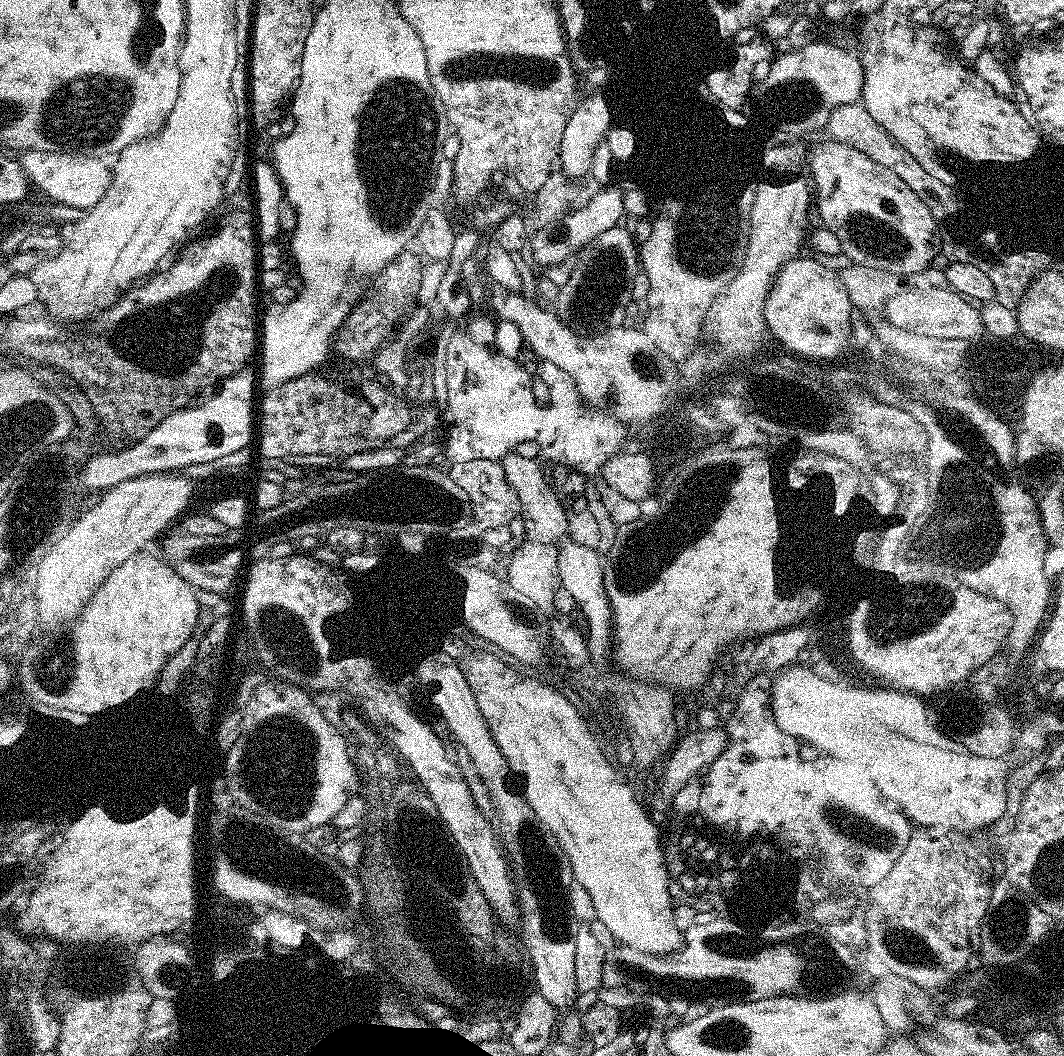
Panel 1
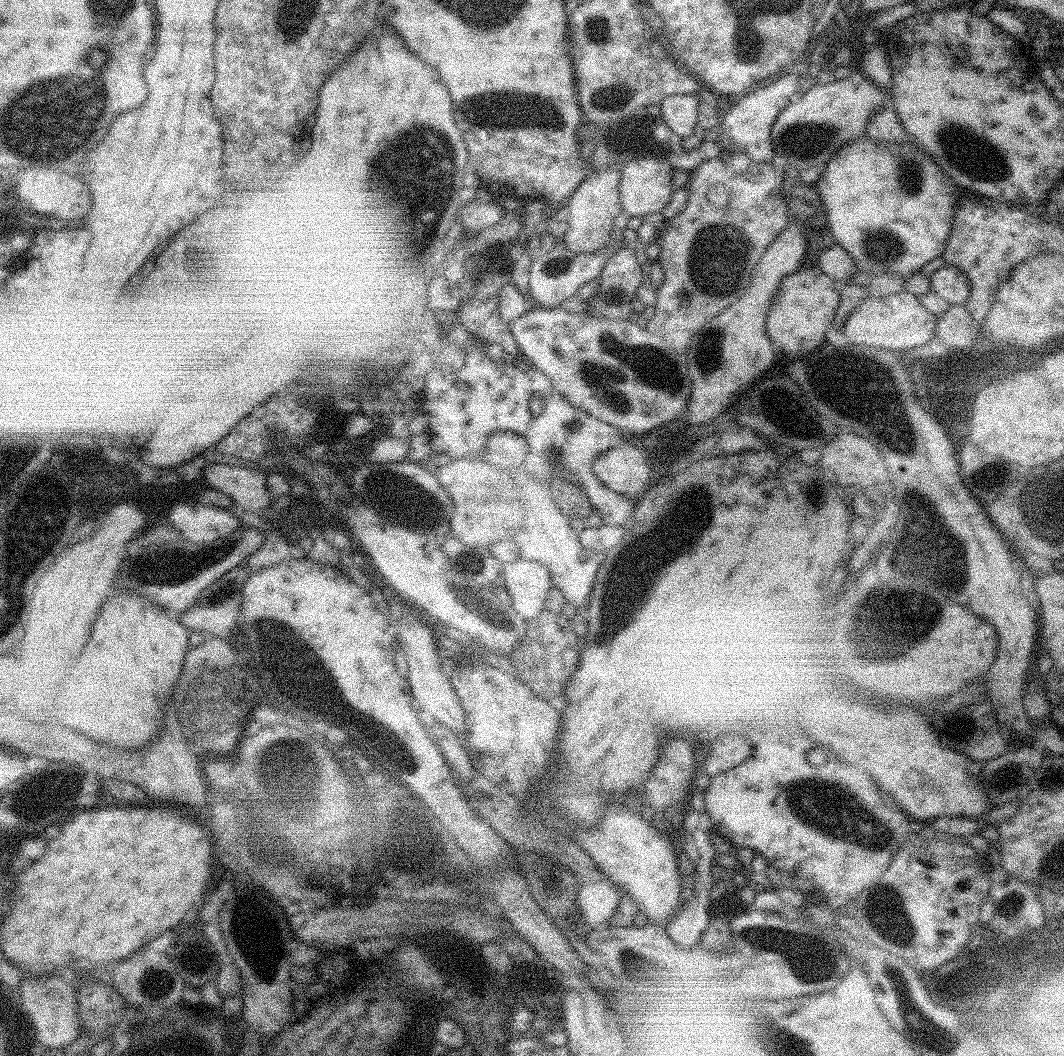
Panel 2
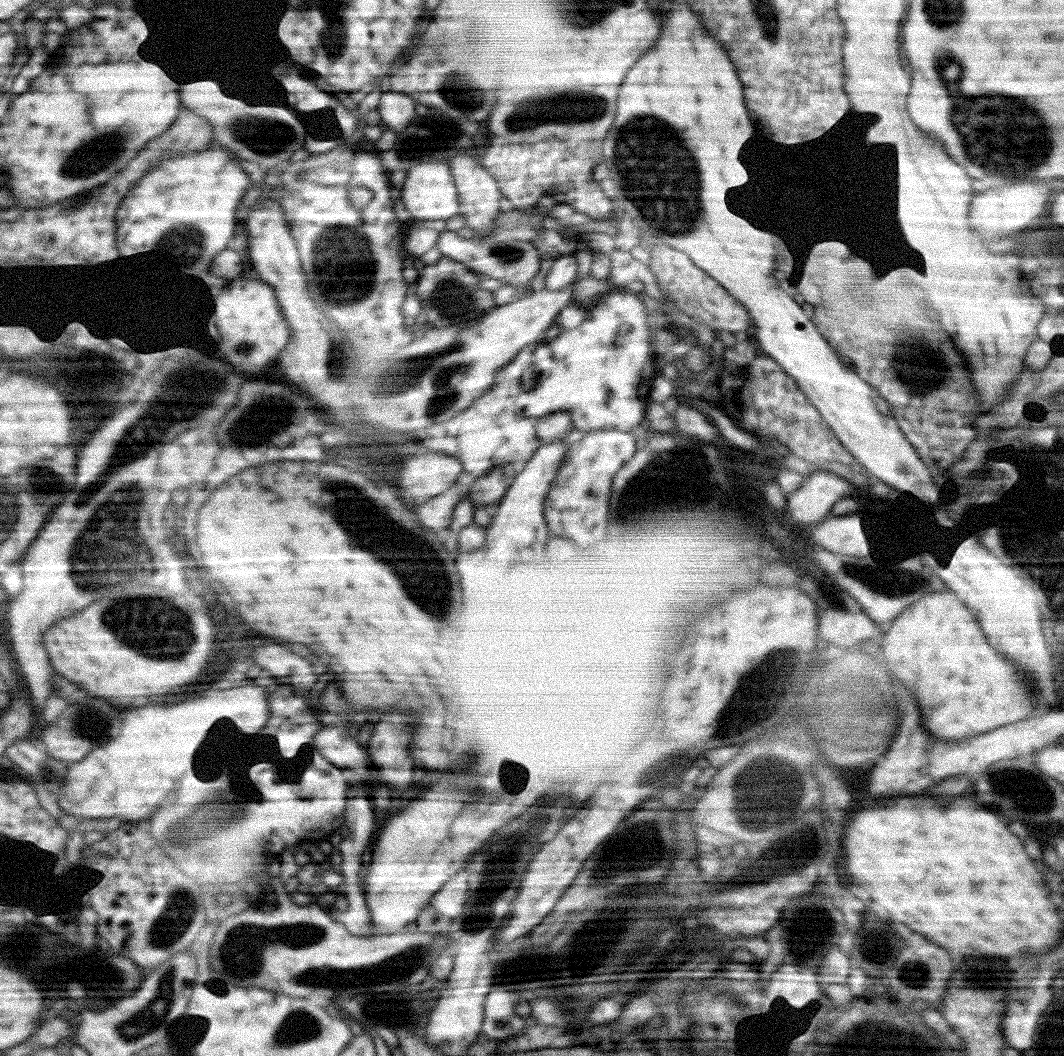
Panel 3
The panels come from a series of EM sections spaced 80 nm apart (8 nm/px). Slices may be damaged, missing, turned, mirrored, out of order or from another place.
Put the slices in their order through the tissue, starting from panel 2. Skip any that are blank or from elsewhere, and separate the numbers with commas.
2, 3, 1

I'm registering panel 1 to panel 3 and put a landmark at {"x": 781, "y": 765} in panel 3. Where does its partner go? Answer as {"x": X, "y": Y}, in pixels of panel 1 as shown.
{"x": 261, "y": 729}

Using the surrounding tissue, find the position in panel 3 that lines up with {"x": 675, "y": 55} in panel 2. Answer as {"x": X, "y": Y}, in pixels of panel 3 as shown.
{"x": 406, "y": 56}

